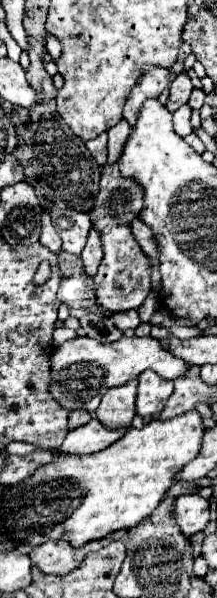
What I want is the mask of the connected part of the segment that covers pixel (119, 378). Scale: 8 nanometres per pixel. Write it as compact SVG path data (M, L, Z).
M75 337L53 351L51 357L51 395L65 409L87 409L95 411L107 387L125 385L129 379L135 379L145 369L155 371L163 379L185 377L189 365L169 353L159 339L153 337L121 337L113 343L99 343L91 337Z

